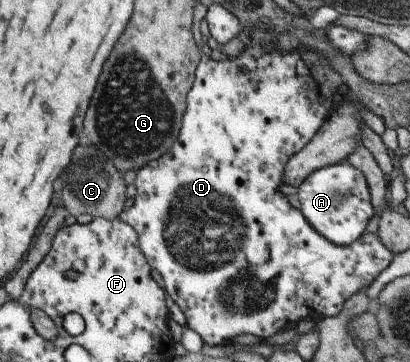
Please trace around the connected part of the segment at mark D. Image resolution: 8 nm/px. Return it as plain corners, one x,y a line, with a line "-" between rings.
268,24
256,26
248,31
250,43
244,44
243,51
238,56
227,57
222,61
215,61
203,54
195,71
194,84
187,94
187,108
176,142
164,155
151,160
142,168
137,169
134,180
136,195
134,205
129,210
123,210
119,216
122,222
132,225
138,234
140,250
144,254
151,268
157,269
164,279
164,290
169,302
176,303
185,314
186,327
196,332
205,346
223,346
233,343
236,336
250,334
263,339
273,336
278,331
296,326
304,318
314,320
335,317
342,312
344,302
371,285
375,278
392,261
392,254
376,234
364,234
348,246
340,246
327,241
310,226
300,212
290,204
288,198
280,191
283,182
284,168
294,154
298,154
319,132
331,111
338,105
342,91
348,86
340,78
336,70
330,68
330,62
318,52
305,48
302,44
294,44
291,51
282,52
277,46
278,34
270,30

